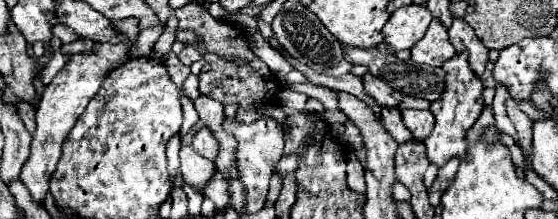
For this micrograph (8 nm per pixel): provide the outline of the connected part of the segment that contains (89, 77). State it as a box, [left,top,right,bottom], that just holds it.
[19,17,141,203]

